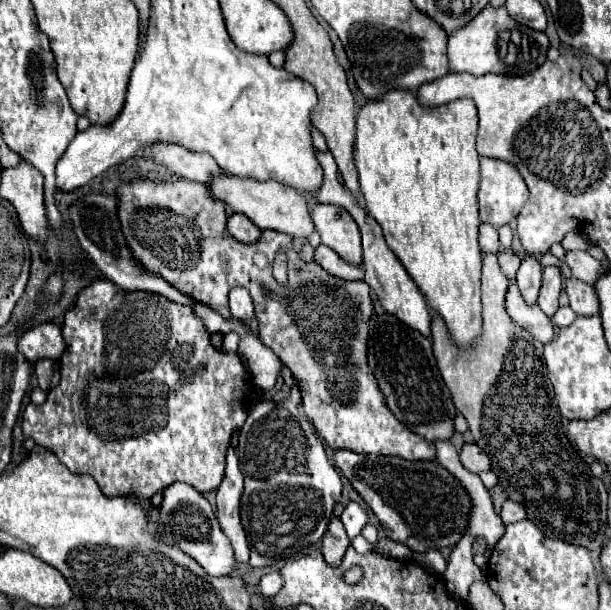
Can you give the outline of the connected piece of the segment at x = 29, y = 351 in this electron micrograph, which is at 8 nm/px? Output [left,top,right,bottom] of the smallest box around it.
[19,322,67,360]

